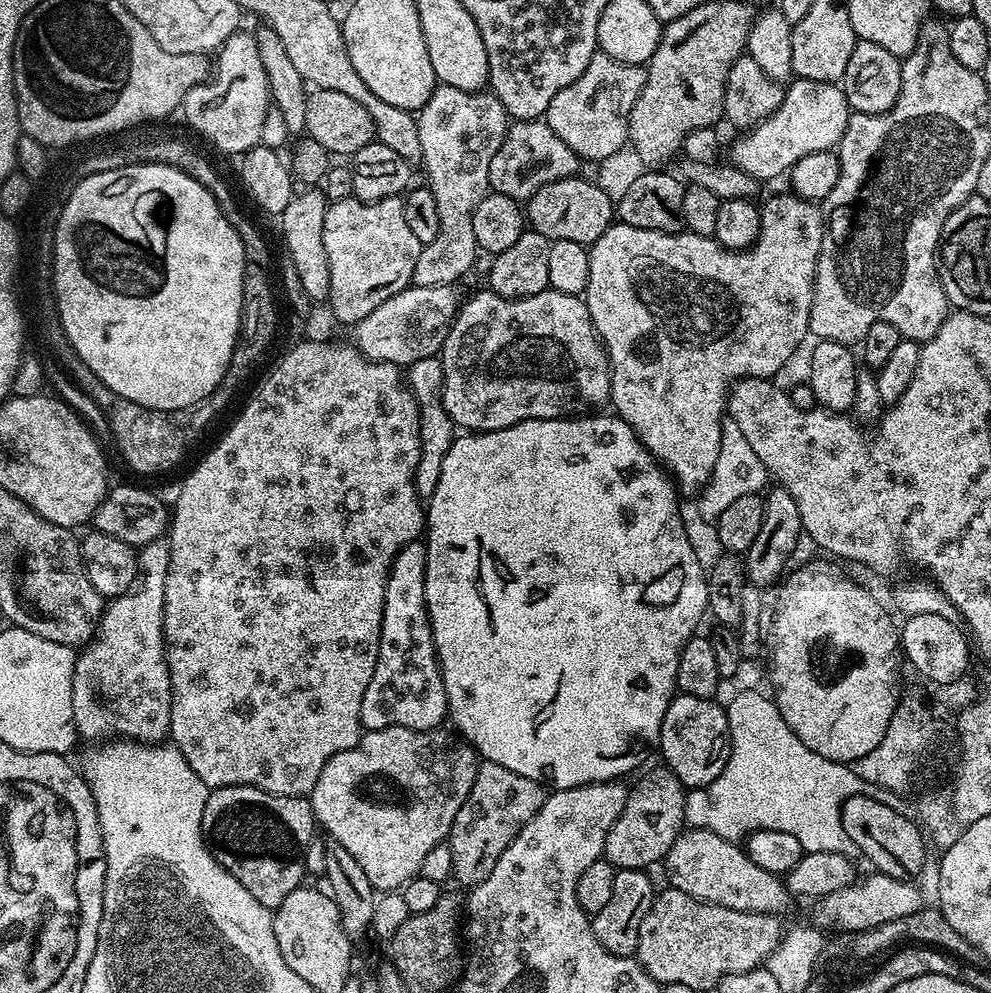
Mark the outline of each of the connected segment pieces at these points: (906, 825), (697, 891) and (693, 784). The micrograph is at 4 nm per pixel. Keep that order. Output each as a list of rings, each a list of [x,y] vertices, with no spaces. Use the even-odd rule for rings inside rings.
[[[851,796],[839,805],[839,831],[873,864],[881,876],[905,879],[906,874],[922,870],[929,849],[926,836],[913,821],[908,821],[897,811],[890,809],[870,796]],[[910,872],[910,873],[908,873]]]
[[[708,828],[681,831],[680,837],[664,857],[662,868],[668,871],[667,883],[671,887],[714,906],[780,916],[794,903],[794,897],[781,877],[762,870],[762,866],[754,863],[739,843],[722,838]]]
[[[676,694],[662,718],[658,753],[664,759],[661,760],[663,767],[671,770],[684,783],[685,789],[704,788],[714,782],[732,753],[728,713],[723,703],[716,703],[715,699]]]

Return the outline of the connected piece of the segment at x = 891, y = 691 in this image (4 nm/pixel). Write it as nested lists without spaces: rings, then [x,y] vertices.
[[[828,558],[820,559],[824,560],[812,560],[801,568],[793,567],[779,585],[776,617],[772,620],[774,699],[782,718],[786,718],[786,726],[790,726],[790,730],[794,730],[814,754],[851,765],[852,761],[869,754],[882,742],[882,736],[901,702],[900,633],[898,624],[884,613],[883,606],[858,581],[851,580],[839,568],[839,563]]]

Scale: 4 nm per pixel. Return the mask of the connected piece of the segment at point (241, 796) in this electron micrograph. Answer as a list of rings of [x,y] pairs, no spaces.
[[[253,784],[224,786],[213,788],[206,798],[206,806],[202,810],[202,826],[200,827],[205,841],[212,847],[212,857],[222,865],[262,906],[276,909],[286,896],[305,883],[306,869],[304,859],[310,842],[318,832],[316,815],[312,809],[311,799],[302,796],[279,796],[266,790],[256,788]]]

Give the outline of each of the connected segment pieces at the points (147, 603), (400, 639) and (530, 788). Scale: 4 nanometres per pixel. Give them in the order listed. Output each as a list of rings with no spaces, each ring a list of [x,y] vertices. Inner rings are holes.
[[[164,542],[145,544],[139,549],[138,586],[123,596],[109,599],[98,623],[94,638],[79,649],[72,679],[73,722],[76,731],[88,742],[105,738],[127,738],[133,742],[154,744],[169,735],[172,709],[172,683],[164,646],[164,591],[168,573],[168,545]]]
[[[423,539],[411,540],[402,546],[388,571],[378,662],[374,666],[374,678],[370,678],[366,694],[362,694],[361,729],[373,732],[383,728],[409,728],[431,732],[439,729],[448,716],[446,686],[436,658],[428,607],[424,604],[427,553],[428,546]]]
[[[481,763],[476,770],[474,786],[470,786],[468,800],[462,802],[462,810],[458,810],[448,832],[446,843],[453,856],[452,876],[467,886],[483,882],[490,870],[494,870],[498,858],[502,858],[502,850],[506,850],[522,826],[538,814],[545,795],[546,788],[541,781],[522,778],[522,774],[506,770],[506,766]]]

